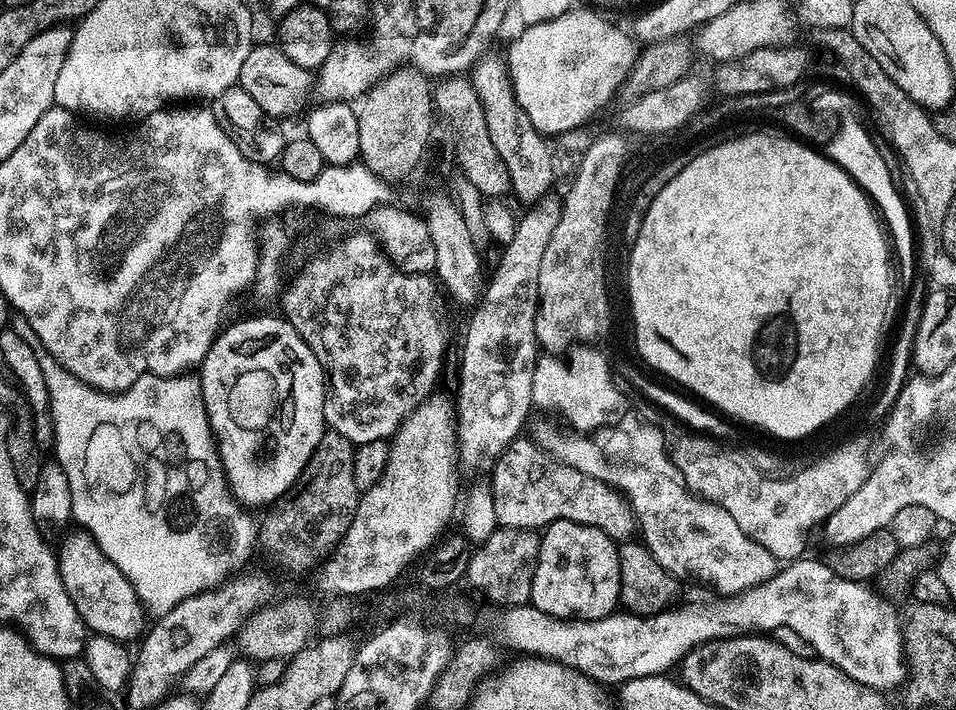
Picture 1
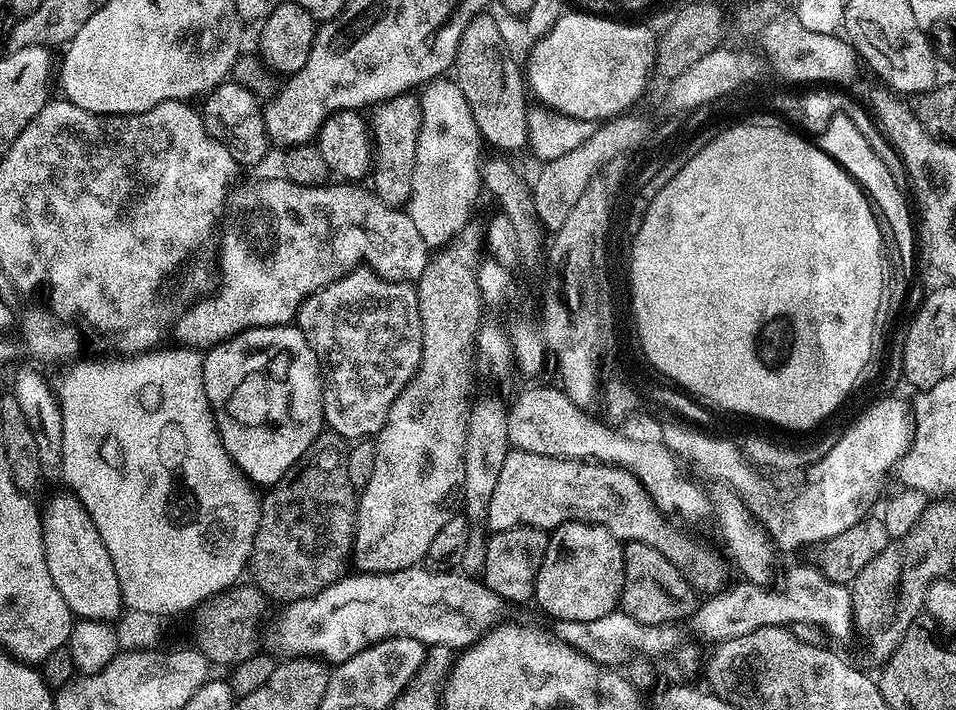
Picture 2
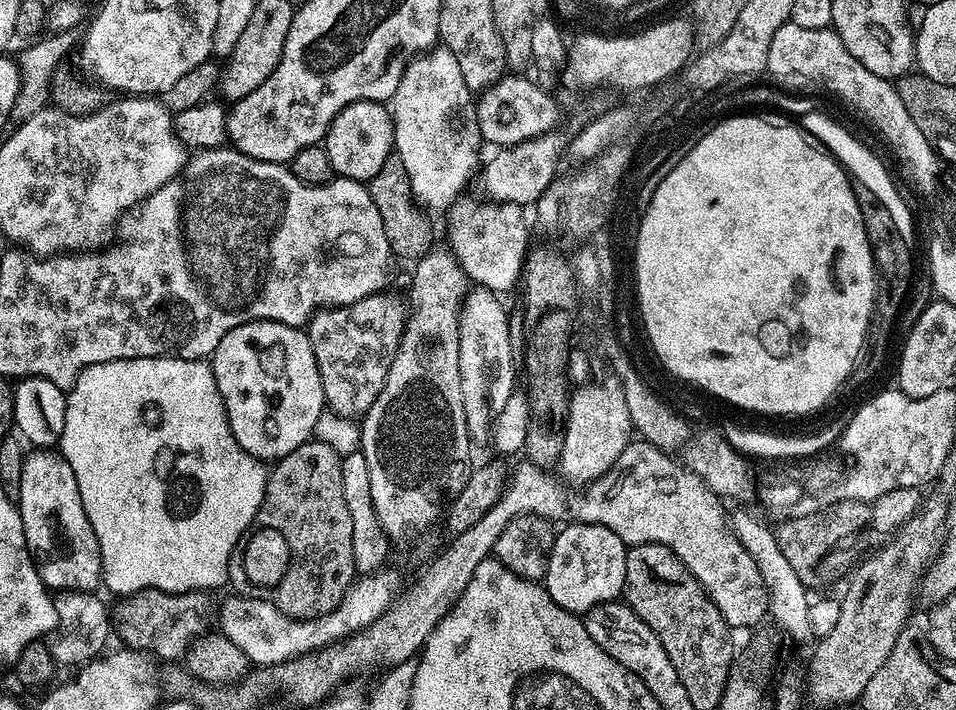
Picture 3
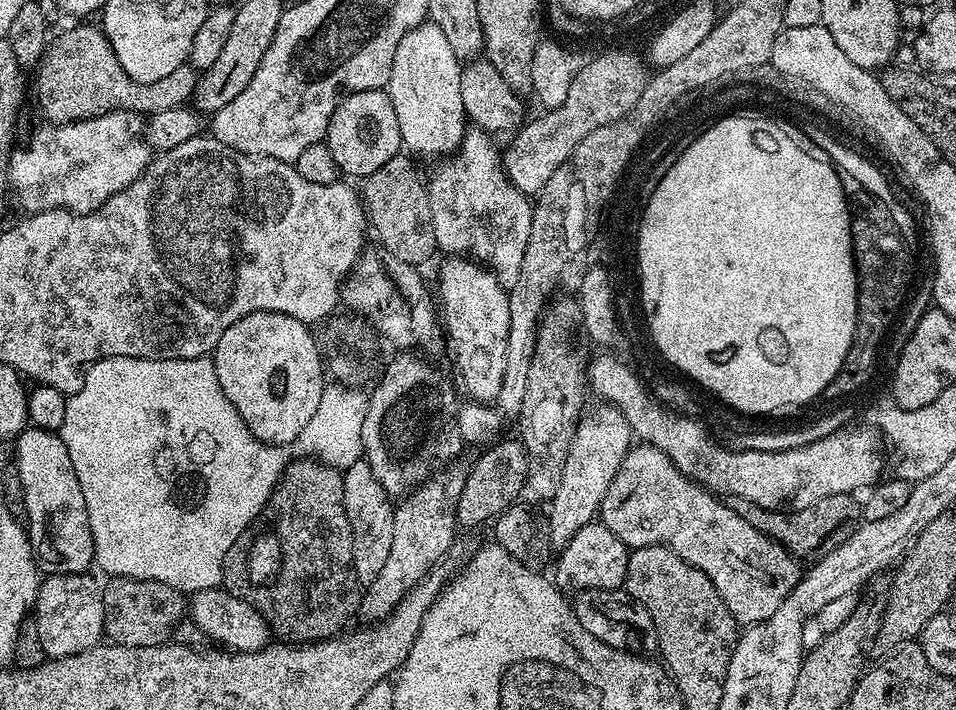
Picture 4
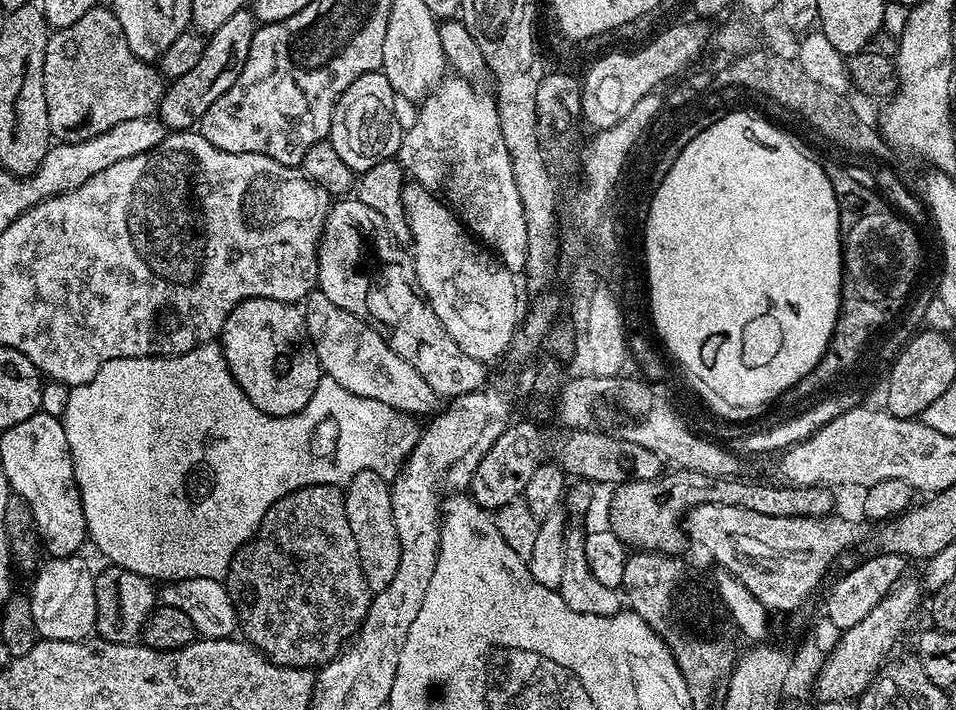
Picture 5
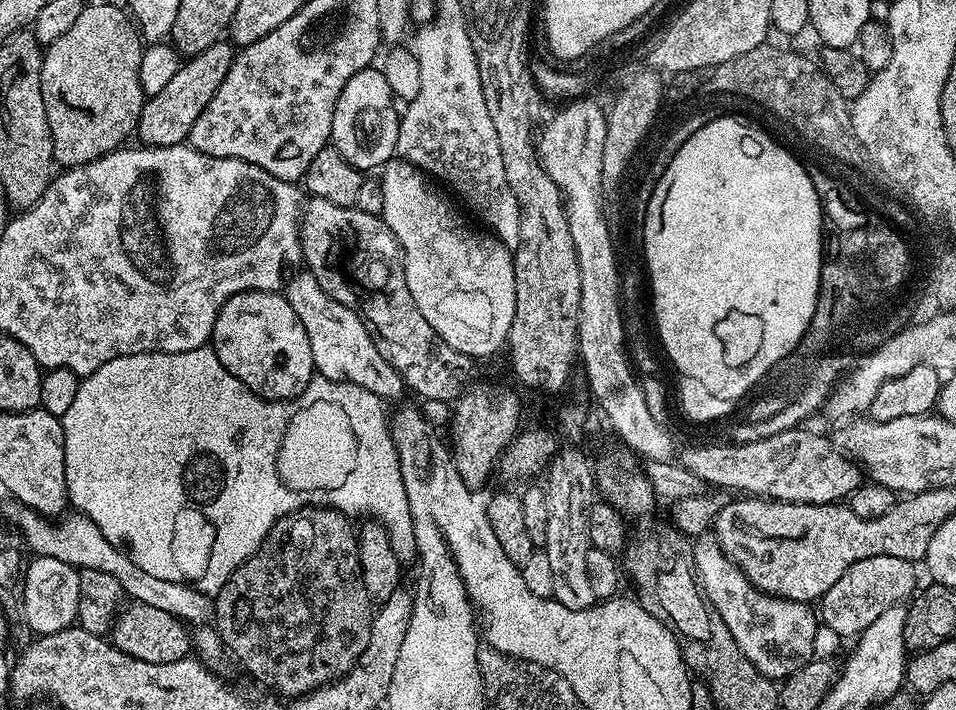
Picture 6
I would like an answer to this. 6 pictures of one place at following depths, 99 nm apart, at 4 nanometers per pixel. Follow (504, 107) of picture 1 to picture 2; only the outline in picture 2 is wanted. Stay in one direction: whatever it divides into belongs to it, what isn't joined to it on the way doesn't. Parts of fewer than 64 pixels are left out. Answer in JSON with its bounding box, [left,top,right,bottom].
[454,14,528,148]

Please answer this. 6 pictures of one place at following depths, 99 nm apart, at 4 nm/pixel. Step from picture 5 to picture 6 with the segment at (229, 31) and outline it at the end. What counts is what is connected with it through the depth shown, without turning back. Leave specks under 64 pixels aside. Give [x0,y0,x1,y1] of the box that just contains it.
[134,42,234,148]

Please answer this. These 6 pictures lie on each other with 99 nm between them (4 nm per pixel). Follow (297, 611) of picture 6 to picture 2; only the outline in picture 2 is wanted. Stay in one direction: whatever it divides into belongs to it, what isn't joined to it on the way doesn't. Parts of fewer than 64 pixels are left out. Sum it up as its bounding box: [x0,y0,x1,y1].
[247,430,358,602]

